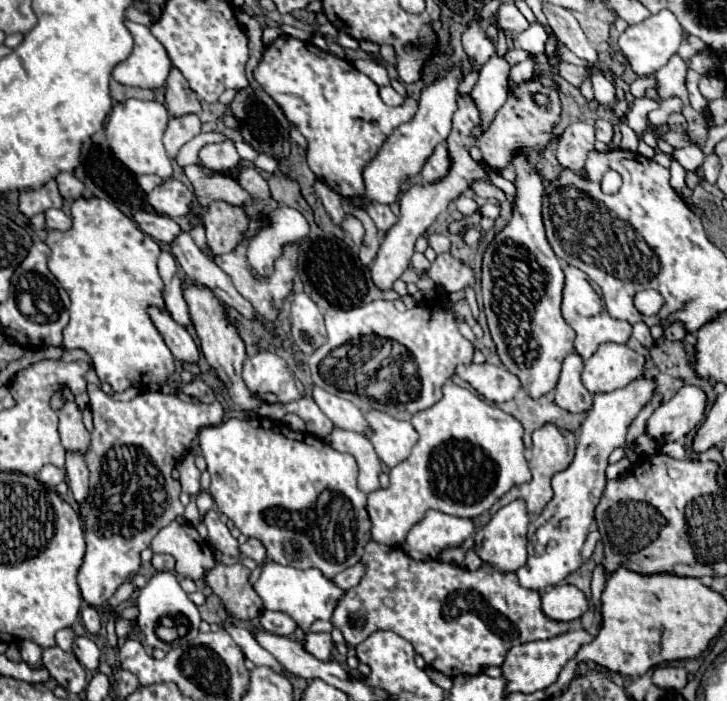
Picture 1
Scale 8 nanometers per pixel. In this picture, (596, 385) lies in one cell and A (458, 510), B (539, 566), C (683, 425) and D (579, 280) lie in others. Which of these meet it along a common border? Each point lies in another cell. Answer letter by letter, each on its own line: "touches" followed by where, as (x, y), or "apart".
A: apart
B: touches (620, 387)
C: apart
D: touches (606, 343)

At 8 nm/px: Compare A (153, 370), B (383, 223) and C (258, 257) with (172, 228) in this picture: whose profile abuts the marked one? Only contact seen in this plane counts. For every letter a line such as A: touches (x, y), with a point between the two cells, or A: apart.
A: touches (145, 232)
B: apart
C: apart

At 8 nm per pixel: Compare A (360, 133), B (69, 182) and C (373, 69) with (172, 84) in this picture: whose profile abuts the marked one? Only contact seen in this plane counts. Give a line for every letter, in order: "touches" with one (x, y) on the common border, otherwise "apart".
A: apart
B: apart
C: apart

